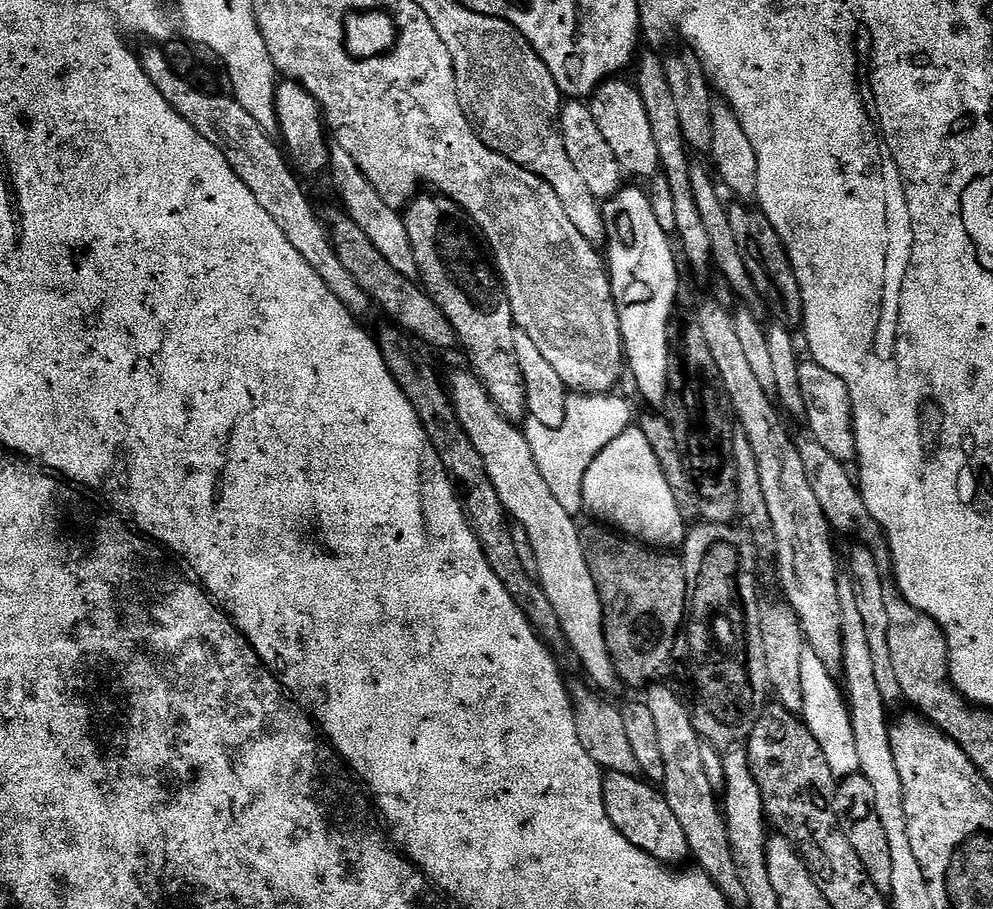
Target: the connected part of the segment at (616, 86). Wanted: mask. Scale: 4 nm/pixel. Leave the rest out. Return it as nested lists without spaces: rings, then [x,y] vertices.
[[[609,78],[592,93],[590,107],[594,114],[594,122],[598,122],[598,130],[610,142],[610,150],[614,150],[614,159],[625,173],[632,176],[652,176],[661,171],[658,158],[658,146],[654,143],[654,134],[650,130],[650,118],[646,118],[646,106],[642,106],[642,98],[638,94],[635,83],[628,84],[624,78]]]

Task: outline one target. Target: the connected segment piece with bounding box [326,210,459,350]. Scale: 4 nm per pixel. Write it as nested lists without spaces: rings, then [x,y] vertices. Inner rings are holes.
[[[337,210],[326,216],[326,220],[332,233],[332,245],[341,259],[342,266],[353,275],[354,282],[362,287],[368,298],[393,318],[391,321],[398,328],[410,333],[414,338],[415,336],[420,338],[426,345],[436,350],[456,350],[459,347],[457,332],[428,292],[417,281],[399,274],[347,213]]]

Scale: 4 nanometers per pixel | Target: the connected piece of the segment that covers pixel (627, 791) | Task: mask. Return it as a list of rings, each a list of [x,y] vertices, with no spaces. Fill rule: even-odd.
[[[604,772],[603,777],[602,798],[606,814],[626,842],[638,846],[638,850],[665,866],[680,866],[676,864],[689,859],[686,830],[682,830],[674,810],[670,810],[670,802],[666,802],[659,787],[653,786],[647,779],[630,774]]]

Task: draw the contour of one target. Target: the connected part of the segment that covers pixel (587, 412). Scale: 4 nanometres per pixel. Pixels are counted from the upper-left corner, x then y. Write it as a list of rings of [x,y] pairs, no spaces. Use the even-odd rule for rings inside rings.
[[[573,393],[569,395],[566,414],[559,427],[546,427],[532,417],[527,417],[526,424],[522,426],[543,481],[562,508],[573,516],[579,515],[579,511],[582,512],[584,508],[586,470],[593,464],[594,458],[633,423],[629,404],[616,395]]]

